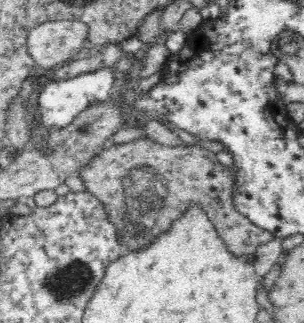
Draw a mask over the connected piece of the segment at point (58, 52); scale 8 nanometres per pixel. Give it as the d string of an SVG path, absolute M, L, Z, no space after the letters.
M55 20L38 24L27 31L25 44L27 54L39 68L40 72L45 72L57 64L65 64L71 61L73 54L81 51L85 46L83 38L86 37L86 26L77 20Z

